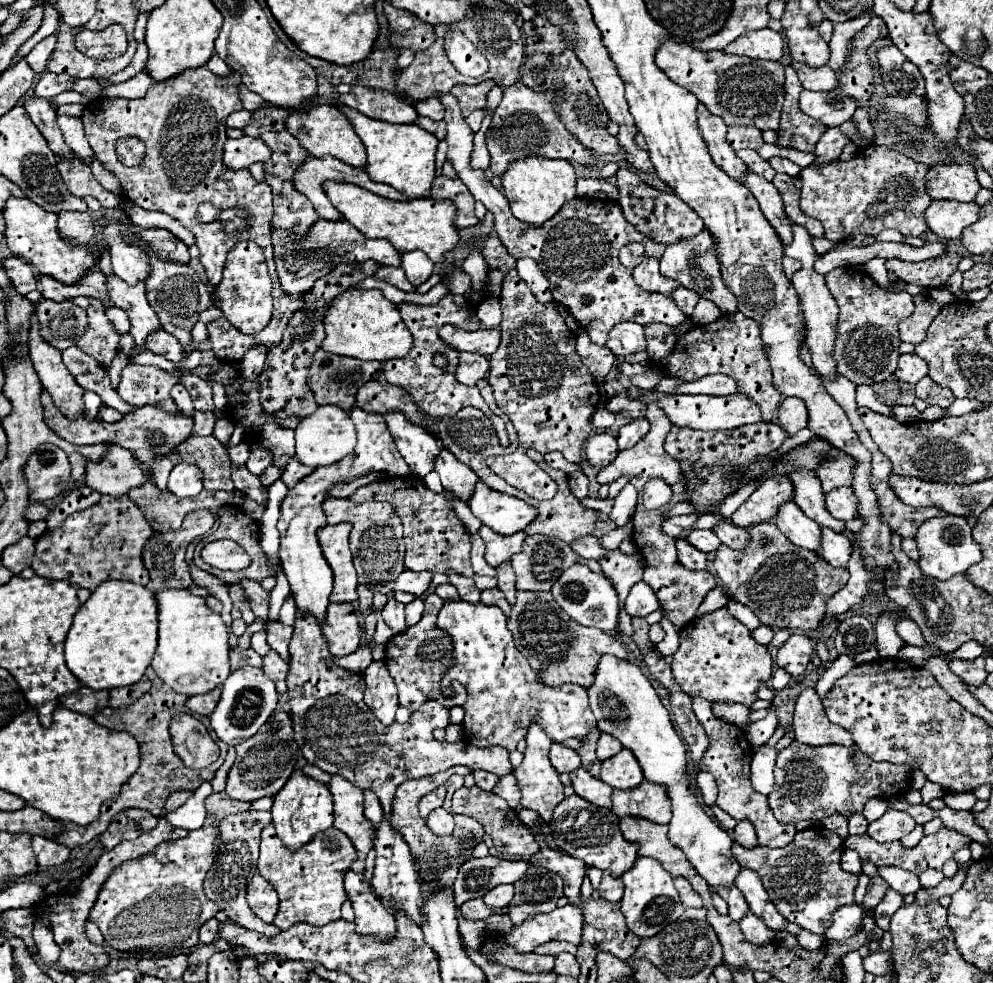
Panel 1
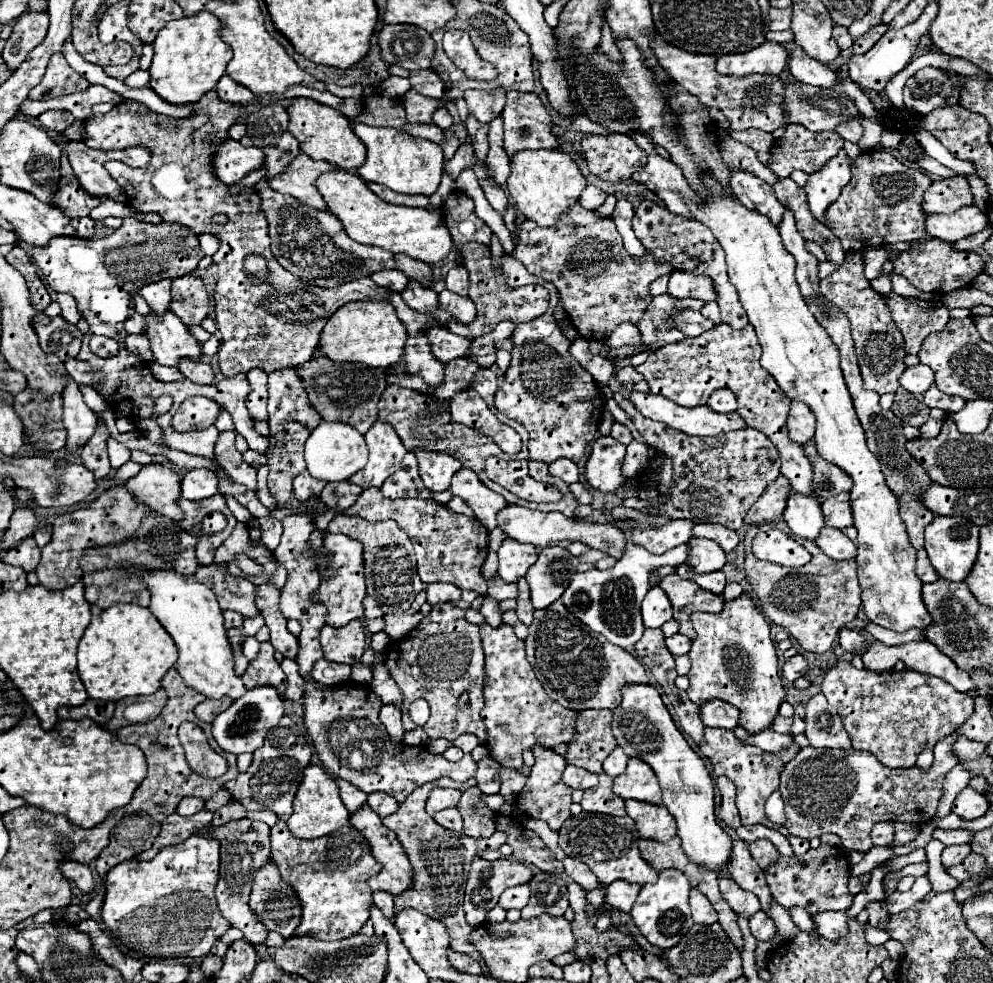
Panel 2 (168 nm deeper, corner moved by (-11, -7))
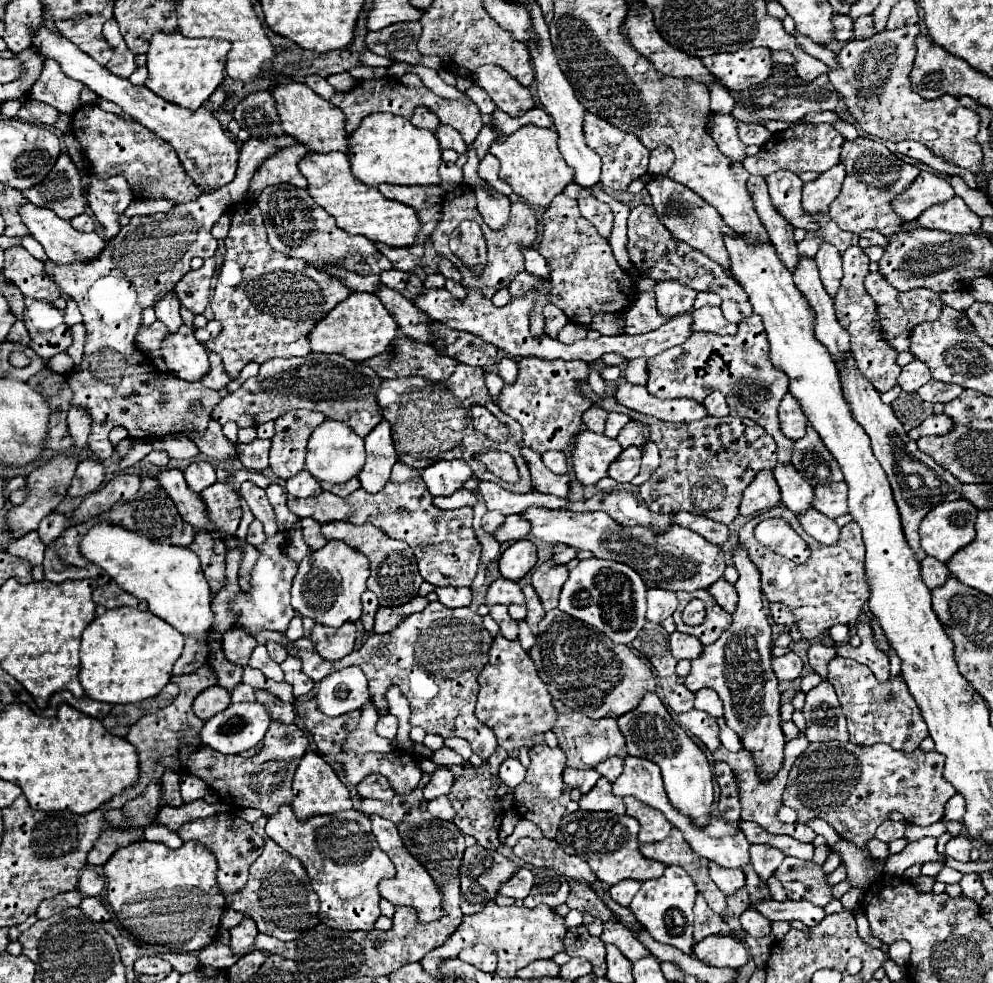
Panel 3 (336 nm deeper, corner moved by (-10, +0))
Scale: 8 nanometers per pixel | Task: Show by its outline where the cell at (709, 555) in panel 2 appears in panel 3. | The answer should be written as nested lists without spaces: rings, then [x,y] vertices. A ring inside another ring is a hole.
[[[530,507],[520,513],[522,519],[530,523],[530,535],[534,539],[546,543],[564,543],[576,549],[588,549],[598,559],[614,559],[630,565],[640,577],[646,581],[648,587],[660,587],[668,591],[694,591],[694,589],[708,589],[718,577],[724,575],[724,551],[706,541],[702,535],[674,525],[666,537],[654,537],[650,529],[634,527],[626,529],[618,525],[610,515],[598,513],[572,513],[568,509],[544,509],[544,507]]]

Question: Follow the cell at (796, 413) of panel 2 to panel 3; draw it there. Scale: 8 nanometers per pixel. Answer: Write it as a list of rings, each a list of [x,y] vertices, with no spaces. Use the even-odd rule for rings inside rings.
[[[790,393],[784,395],[780,407],[778,407],[778,417],[780,417],[780,429],[788,439],[800,439],[806,433],[808,417],[802,411],[802,405],[796,397],[790,397]]]

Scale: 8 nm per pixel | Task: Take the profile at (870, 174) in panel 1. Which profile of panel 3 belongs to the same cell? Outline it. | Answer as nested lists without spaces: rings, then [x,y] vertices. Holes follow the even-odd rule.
[[[866,137],[844,141],[840,161],[846,167],[846,179],[840,195],[830,205],[830,217],[838,223],[838,227],[856,235],[868,229],[880,231],[886,237],[898,233],[904,225],[904,219],[894,213],[892,201],[912,185],[912,181],[920,175],[920,169],[898,159],[894,153],[888,151],[884,143]]]

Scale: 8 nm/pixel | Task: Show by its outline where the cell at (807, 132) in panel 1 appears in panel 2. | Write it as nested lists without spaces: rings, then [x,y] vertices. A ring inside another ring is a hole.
[[[789,124],[783,138],[779,138],[775,142],[775,146],[771,148],[773,158],[767,164],[767,168],[771,168],[771,172],[777,178],[787,178],[793,170],[813,174],[819,168],[823,168],[827,164],[827,160],[831,160],[841,148],[843,148],[843,138],[837,132],[809,132],[799,124]]]

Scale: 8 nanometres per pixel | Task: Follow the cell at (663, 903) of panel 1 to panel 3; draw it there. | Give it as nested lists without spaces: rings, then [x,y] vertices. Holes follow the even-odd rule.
[[[670,865],[670,867],[666,867],[662,877],[648,879],[642,883],[640,891],[636,893],[636,897],[630,903],[630,911],[636,915],[636,919],[648,929],[648,933],[658,943],[678,947],[680,951],[690,955],[690,949],[694,945],[694,939],[692,939],[694,897],[696,897],[696,887],[690,881],[690,875],[682,867]]]

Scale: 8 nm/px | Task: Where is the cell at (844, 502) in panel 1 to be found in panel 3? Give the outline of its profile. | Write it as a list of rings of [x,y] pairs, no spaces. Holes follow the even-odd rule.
[[[844,481],[834,485],[818,485],[814,487],[814,509],[830,519],[846,515],[848,513],[846,495],[848,495],[848,485]]]

